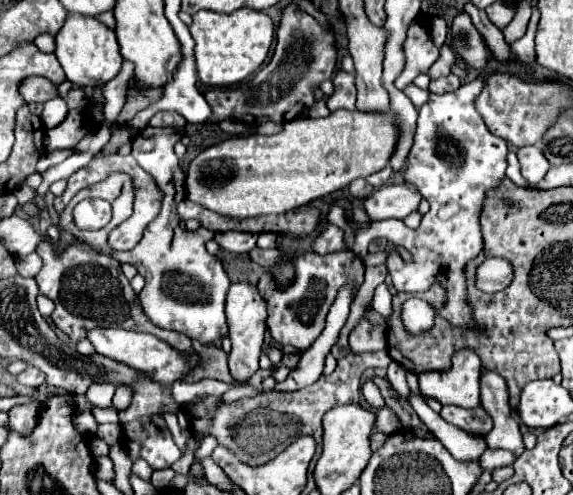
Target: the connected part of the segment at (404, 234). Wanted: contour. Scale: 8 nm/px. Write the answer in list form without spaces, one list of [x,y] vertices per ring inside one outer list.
[[[477,78],[443,96],[431,94],[429,102],[419,110],[415,144],[409,152],[409,164],[403,176],[407,182],[415,184],[421,196],[429,202],[429,212],[423,216],[421,226],[409,230],[402,220],[373,221],[368,227],[355,231],[355,243],[351,249],[356,256],[364,258],[373,239],[387,238],[389,242],[401,244],[411,254],[411,266],[399,254],[387,258],[387,270],[397,292],[427,292],[433,282],[439,282],[447,292],[443,318],[453,328],[475,332],[481,328],[475,326],[473,308],[467,302],[465,266],[483,250],[479,224],[483,202],[487,192],[505,180],[507,168],[507,142],[493,136],[473,108],[473,100],[483,86],[485,80]]]

